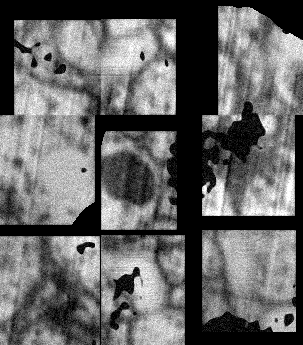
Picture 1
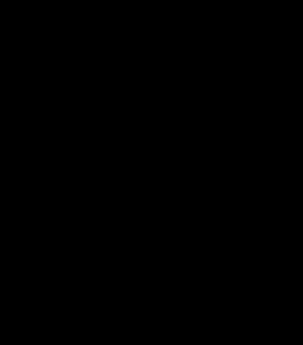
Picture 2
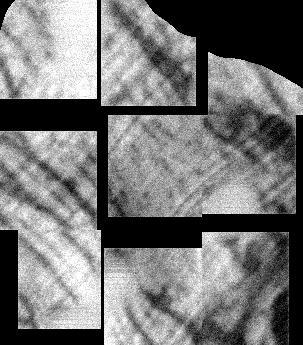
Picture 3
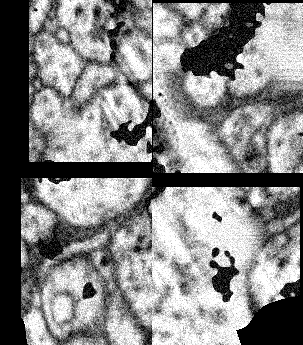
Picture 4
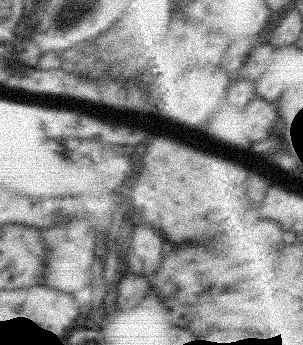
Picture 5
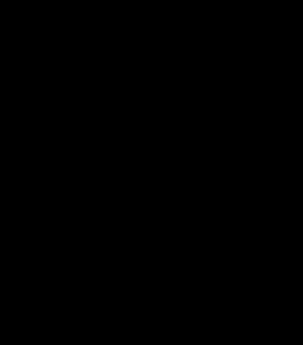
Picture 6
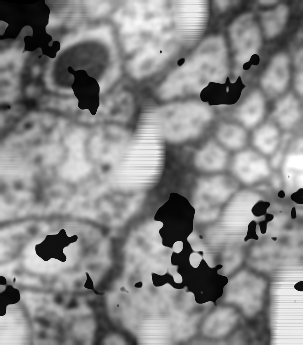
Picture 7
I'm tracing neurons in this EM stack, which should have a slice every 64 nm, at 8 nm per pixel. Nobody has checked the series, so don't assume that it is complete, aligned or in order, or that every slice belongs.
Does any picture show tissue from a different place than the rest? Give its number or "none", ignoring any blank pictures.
3

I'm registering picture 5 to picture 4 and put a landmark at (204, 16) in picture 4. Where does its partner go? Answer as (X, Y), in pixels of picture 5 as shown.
(255, 75)

